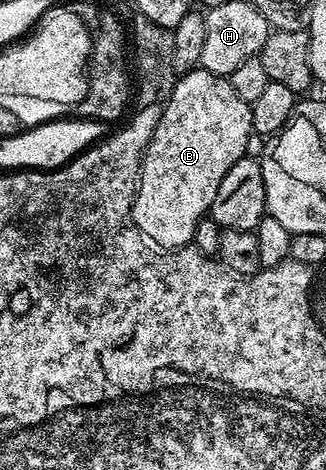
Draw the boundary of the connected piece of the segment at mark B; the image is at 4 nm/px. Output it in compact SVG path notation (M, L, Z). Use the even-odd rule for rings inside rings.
M202 68L182 75L162 107L161 120L157 120L157 128L143 149L143 163L131 205L131 221L148 243L170 252L194 243L197 224L208 217L213 196L217 196L221 180L225 180L225 172L229 172L229 168L248 153L247 141L253 138L253 131L251 103L241 100L241 96L233 92L227 78Z

